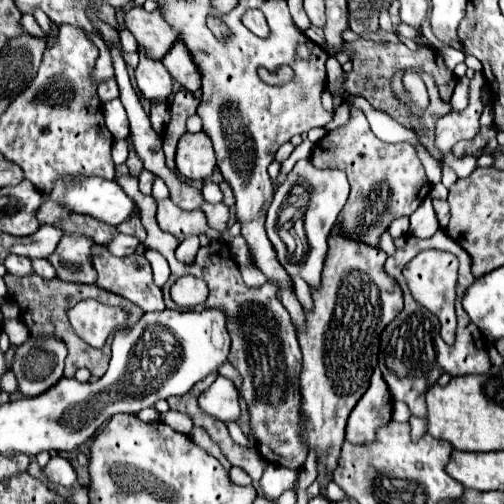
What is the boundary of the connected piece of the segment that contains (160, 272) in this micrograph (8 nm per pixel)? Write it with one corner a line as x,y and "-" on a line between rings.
146,250
146,258
148,258
148,262
150,262
152,270
154,270
154,282
158,286
164,286
168,276
170,276
170,266
168,266
166,258
156,250

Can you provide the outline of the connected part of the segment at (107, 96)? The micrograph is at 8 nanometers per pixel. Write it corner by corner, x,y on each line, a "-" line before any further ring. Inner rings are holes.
111,78
108,82
98,86
98,98
102,104
106,104
108,100
113,100
119,97
119,88
115,78

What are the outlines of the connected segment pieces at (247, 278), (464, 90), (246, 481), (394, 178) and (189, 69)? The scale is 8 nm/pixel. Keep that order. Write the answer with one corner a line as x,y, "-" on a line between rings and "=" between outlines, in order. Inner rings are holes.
244,266
244,268
240,268
240,272
242,272
242,278
244,278
244,282
246,282
248,286
262,286
262,284
268,282
268,278
266,278
258,268
=
460,78
456,88
454,88
454,96
450,100
450,110
452,112
460,112
464,106
468,104
468,78
=
232,466
229,470
229,478
230,480
240,486
247,486
251,484
251,478
242,470
241,468
=
350,110
350,122
328,132
312,152
312,164
316,168
340,168
346,172
352,186
348,204
340,214
342,230
360,242
378,246
380,234
398,216
410,216
422,200
428,196
430,184
424,174
424,166
412,144
386,144
374,136
362,110
=
176,42
172,44
172,48
168,50
168,56
162,58
164,66
168,68
170,76
182,84
186,90
196,92
200,88
200,74
196,70
196,64
190,58
190,52
186,50
184,44

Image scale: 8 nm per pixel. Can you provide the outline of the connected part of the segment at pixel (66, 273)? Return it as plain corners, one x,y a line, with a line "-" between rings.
62,236
56,252
48,258
56,276
66,282
94,284
96,270
92,264
92,246
94,240
88,240
88,236

